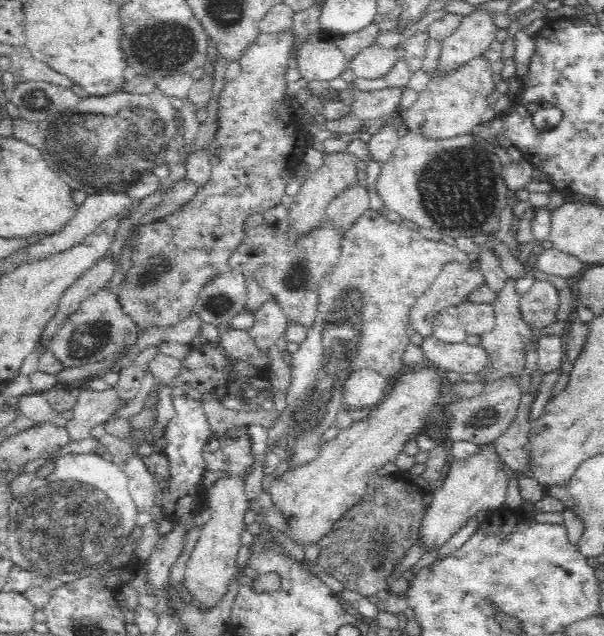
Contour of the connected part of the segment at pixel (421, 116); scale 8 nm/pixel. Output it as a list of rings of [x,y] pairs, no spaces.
[[[482,56],[471,59],[451,72],[444,72],[443,76],[431,78],[417,100],[407,109],[405,121],[408,131],[433,139],[449,139],[472,133],[472,129],[481,124],[481,117],[490,105],[488,98],[494,93],[495,87],[490,62]]]

